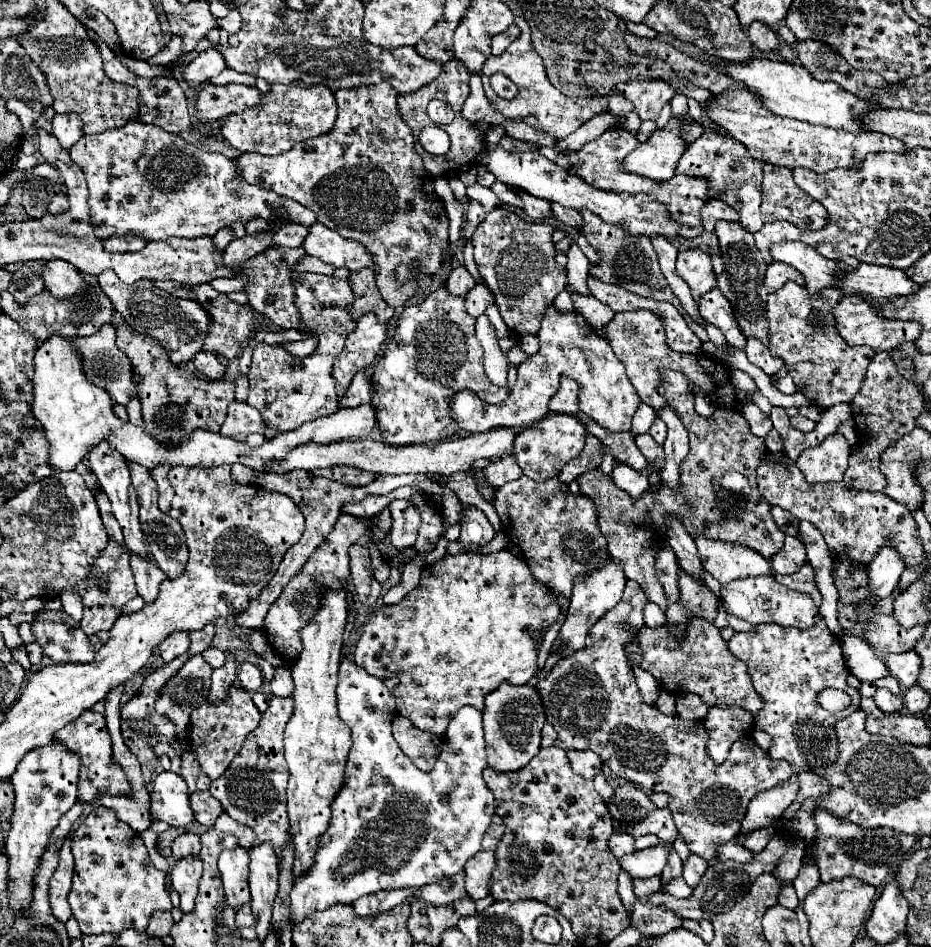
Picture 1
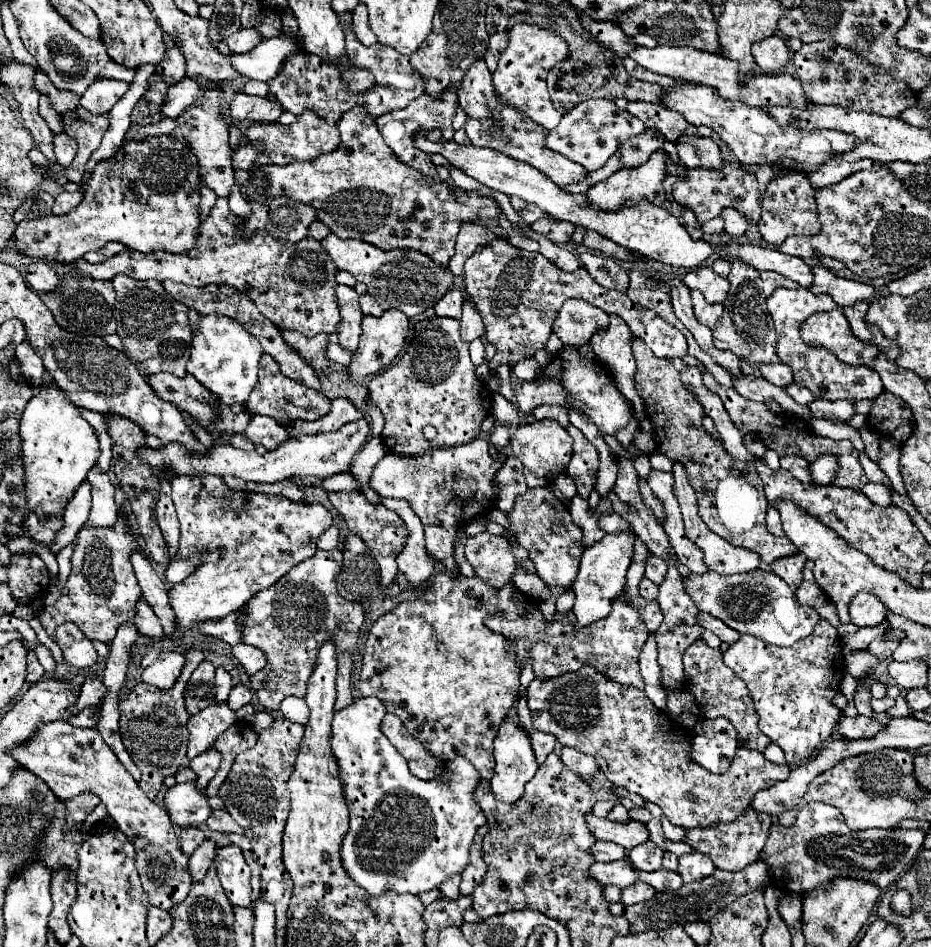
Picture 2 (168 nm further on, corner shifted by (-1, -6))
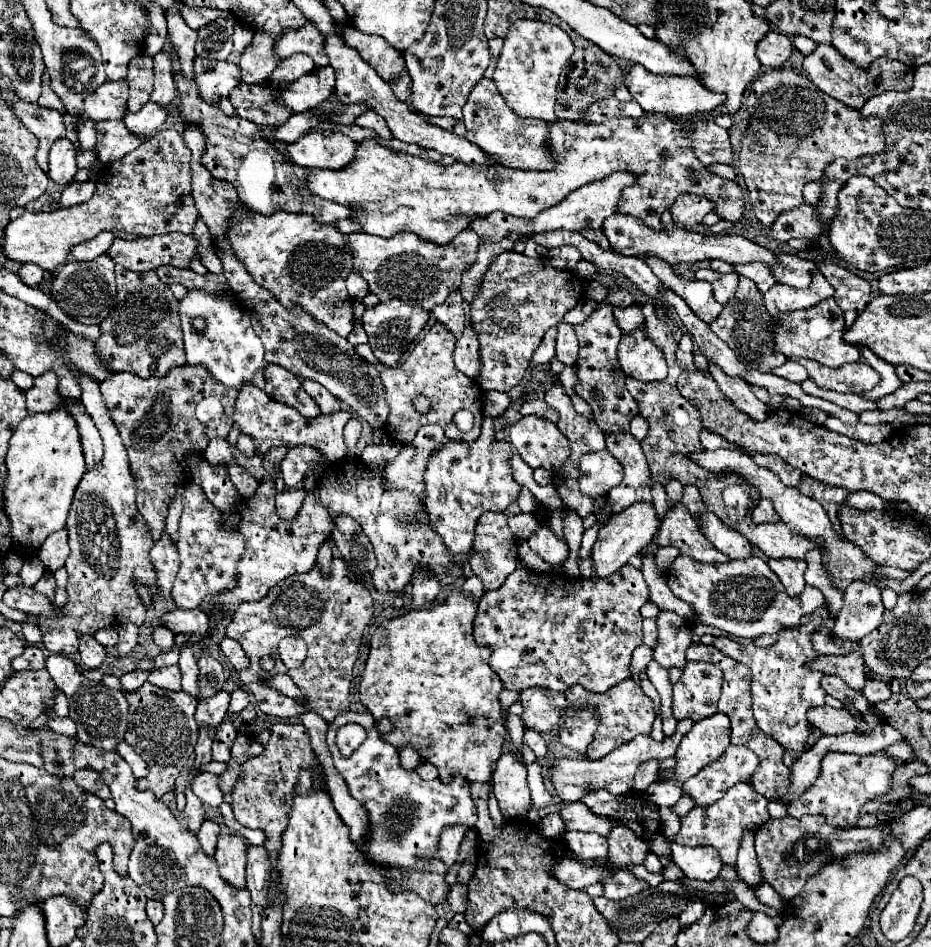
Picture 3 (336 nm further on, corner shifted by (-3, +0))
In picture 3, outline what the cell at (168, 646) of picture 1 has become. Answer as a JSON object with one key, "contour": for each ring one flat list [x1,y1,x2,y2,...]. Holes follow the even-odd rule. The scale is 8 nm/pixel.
{"contour":[[166,666,160,670,152,670,148,676,148,682,164,688,164,690,172,690,172,692,180,692,180,668,178,666]]}

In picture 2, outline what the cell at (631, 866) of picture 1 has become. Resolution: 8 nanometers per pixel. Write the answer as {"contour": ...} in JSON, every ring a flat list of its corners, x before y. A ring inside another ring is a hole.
{"contour":[[626,860,594,862,590,870,592,870,592,876,604,886,614,884,618,888,626,888,638,880,638,870]]}

